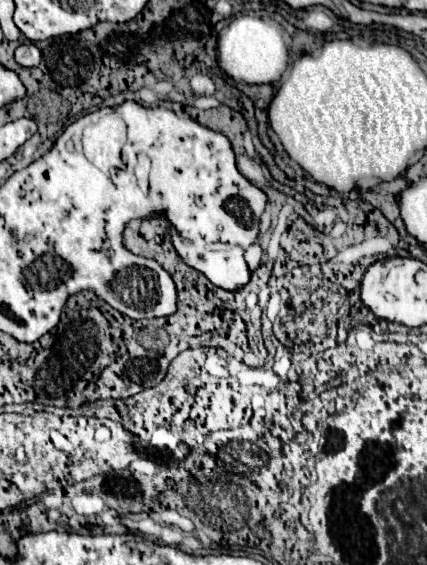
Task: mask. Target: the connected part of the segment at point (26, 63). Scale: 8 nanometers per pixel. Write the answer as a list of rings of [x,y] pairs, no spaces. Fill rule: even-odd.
[[[21,44],[15,50],[15,62],[23,68],[35,68],[41,62],[41,52],[35,44]]]

